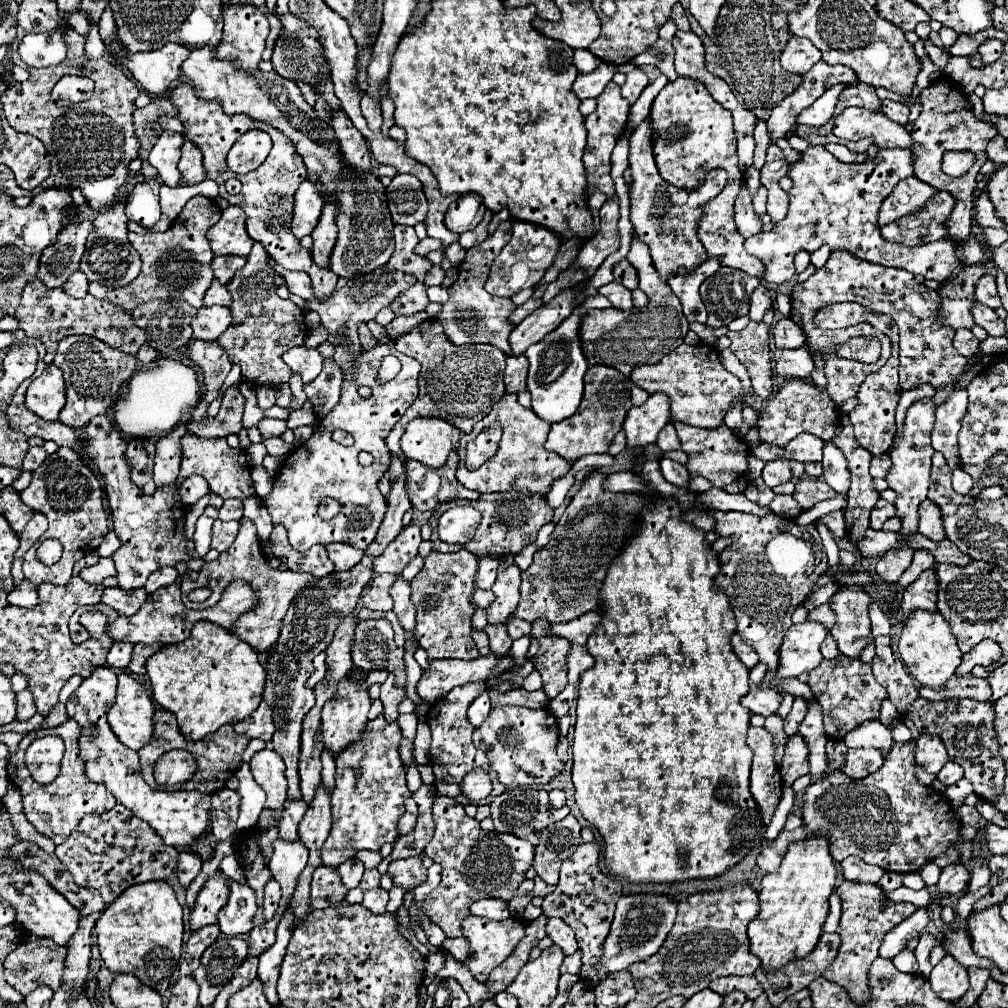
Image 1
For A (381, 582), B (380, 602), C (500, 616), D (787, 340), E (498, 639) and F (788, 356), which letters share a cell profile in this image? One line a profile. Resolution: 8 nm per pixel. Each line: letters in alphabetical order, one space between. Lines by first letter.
A B
C
D
E
F

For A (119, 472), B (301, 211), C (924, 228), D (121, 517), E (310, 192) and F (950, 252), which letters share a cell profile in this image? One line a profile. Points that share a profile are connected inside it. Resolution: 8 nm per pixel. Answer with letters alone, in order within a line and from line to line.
A D
B E
C
F

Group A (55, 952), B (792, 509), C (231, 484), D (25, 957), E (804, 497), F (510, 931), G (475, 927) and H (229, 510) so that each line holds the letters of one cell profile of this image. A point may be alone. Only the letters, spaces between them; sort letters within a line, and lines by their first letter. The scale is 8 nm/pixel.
A D
B
C
E
F G
H

